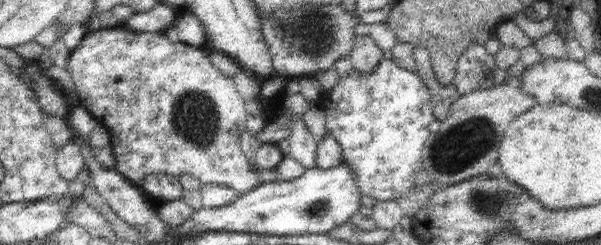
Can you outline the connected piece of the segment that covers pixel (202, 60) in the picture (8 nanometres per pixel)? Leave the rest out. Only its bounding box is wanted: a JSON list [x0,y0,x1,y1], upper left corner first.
[65,24,261,195]

